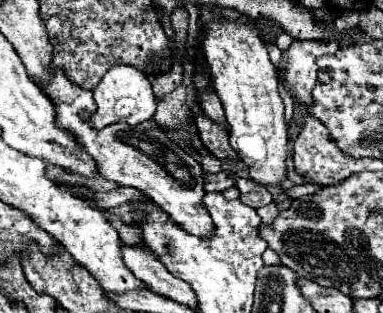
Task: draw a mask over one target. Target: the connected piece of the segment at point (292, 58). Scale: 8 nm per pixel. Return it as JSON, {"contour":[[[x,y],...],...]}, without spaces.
{"contour":[[[294,41],[288,51],[282,53],[280,69],[284,73],[286,87],[290,89],[292,97],[302,101],[304,105],[310,105],[312,97],[310,91],[314,87],[314,81],[318,77],[318,65],[316,59],[322,55],[332,55],[338,51],[338,41]]]}

